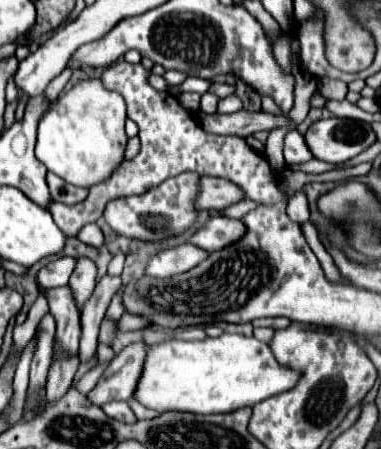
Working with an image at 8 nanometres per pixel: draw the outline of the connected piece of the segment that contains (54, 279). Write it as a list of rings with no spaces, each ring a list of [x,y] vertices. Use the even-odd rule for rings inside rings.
[[[59,257],[51,261],[47,267],[43,267],[37,275],[37,287],[39,289],[51,289],[51,287],[63,287],[69,283],[69,277],[75,269],[75,259],[73,257]]]

